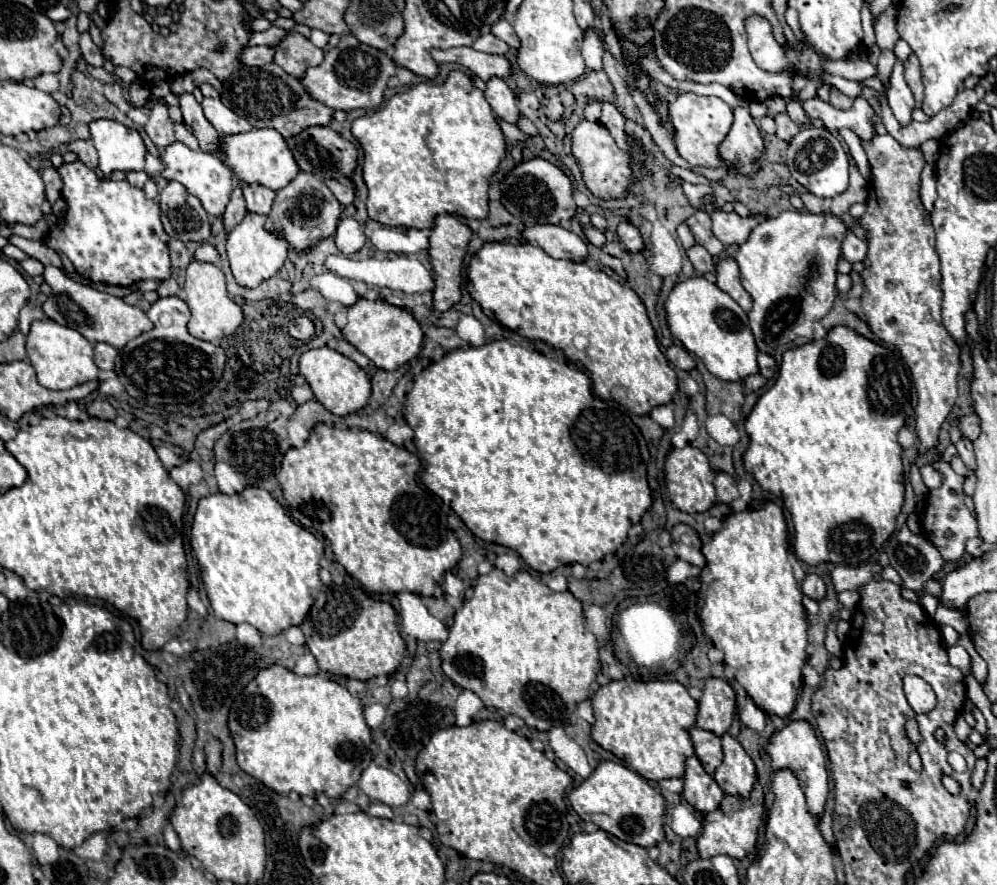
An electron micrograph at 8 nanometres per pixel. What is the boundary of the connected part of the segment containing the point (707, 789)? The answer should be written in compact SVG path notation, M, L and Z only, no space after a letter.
M691 756L687 760L683 796L695 810L699 810L703 814L715 810L725 796L725 792L719 788L719 784L715 784L715 778L709 772L705 772L705 768L697 756Z

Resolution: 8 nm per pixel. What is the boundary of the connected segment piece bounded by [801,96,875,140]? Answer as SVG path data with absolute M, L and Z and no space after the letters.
M819 96L803 100L801 108L809 118L819 118L829 132L837 132L839 128L851 128L863 140L871 140L873 130L873 108L865 98L855 98L849 110L835 110L829 102L823 102Z

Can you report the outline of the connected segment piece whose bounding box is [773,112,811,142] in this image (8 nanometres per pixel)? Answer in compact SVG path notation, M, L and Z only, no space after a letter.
M787 112L775 114L773 120L775 120L775 124L777 124L775 136L781 138L781 140L785 140L785 142L789 142L797 132L801 132L801 130L805 130L805 128L811 128L811 124L797 124L797 122L793 122Z

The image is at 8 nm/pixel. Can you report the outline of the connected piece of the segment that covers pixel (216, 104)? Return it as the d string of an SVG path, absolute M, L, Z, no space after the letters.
M203 98L201 102L205 118L219 134L235 134L235 132L249 132L253 126L237 116L231 108L227 108L219 98Z

